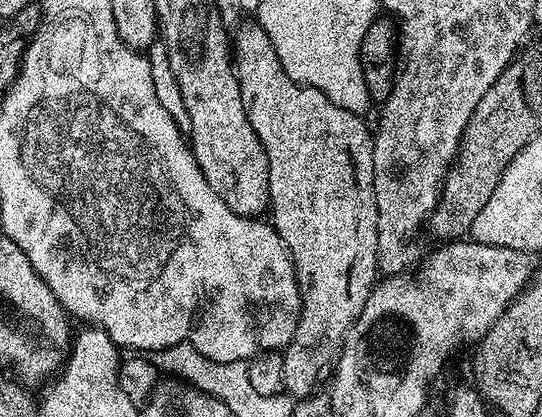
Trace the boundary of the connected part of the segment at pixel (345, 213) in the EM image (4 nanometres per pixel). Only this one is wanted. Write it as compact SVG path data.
M243 20L233 30L232 39L232 60L238 75L240 99L252 123L252 131L256 131L268 155L268 213L274 216L274 229L294 258L294 273L302 290L302 314L296 335L287 343L282 358L285 388L295 398L305 399L319 388L318 380L322 376L325 378L337 361L348 331L354 326L354 320L360 315L370 290L380 277L372 129L362 122L359 114L332 103L332 99L318 89L293 81L288 71L284 71L280 55L276 55L276 47L272 47L272 39L268 39L264 27L257 20Z

